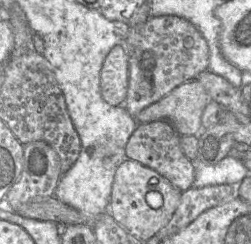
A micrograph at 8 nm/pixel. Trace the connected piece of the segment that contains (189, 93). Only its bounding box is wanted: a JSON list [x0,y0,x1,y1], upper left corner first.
[136,79,211,136]

